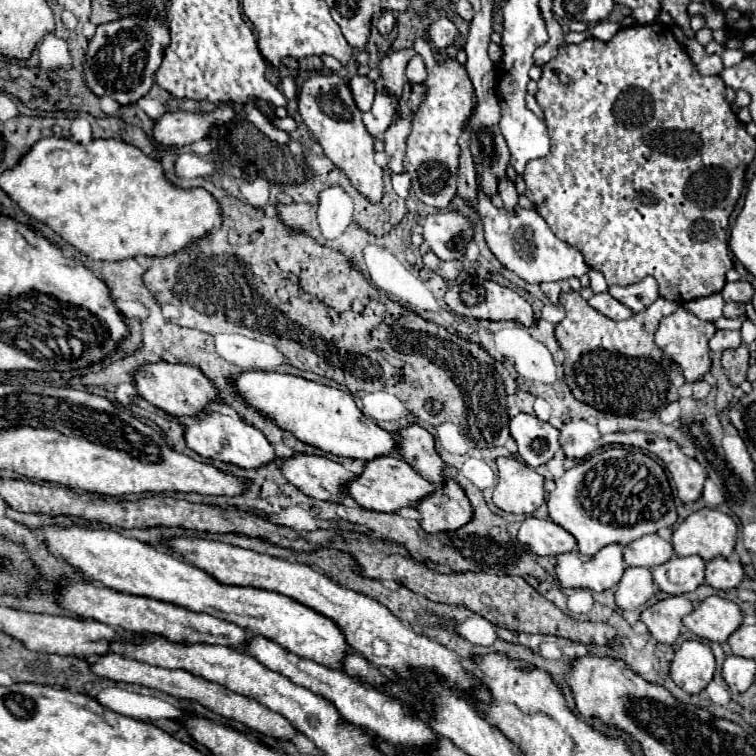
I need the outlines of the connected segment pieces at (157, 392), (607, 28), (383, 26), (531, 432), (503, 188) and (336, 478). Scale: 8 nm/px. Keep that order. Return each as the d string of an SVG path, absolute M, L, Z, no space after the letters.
M159 361L141 367L135 373L135 389L141 397L145 397L145 401L179 419L193 419L195 415L199 415L199 411L207 411L211 403L219 401L217 387L211 387L211 381L199 369L191 369L191 365L185 363L173 365Z
M605 19L605 21L599 21L593 29L591 29L591 33L593 33L593 37L597 37L597 39L601 39L601 41L609 41L615 33L619 31L619 23L615 23L615 21L609 21L609 19Z
M383 11L381 15L379 15L379 19L377 19L377 31L381 33L381 35L385 35L385 33L389 33L391 29L393 29L393 25L395 25L395 15L391 13L391 11Z
M519 413L509 423L511 437L517 441L519 457L529 467L539 467L547 463L559 449L559 431L529 413Z
M505 175L501 181L499 181L499 195L505 203L505 209L507 211L513 211L517 207L517 191L515 191L515 183Z
M319 455L291 457L283 463L283 473L287 481L299 487L305 495L329 503L343 503L347 497L343 483L355 479L355 475L345 471L339 463Z

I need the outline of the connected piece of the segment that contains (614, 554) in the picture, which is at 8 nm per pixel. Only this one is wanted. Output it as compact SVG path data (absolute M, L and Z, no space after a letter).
M607 545L591 559L579 551L559 555L555 567L561 587L585 587L593 591L605 591L619 583L627 565L623 563L623 547Z

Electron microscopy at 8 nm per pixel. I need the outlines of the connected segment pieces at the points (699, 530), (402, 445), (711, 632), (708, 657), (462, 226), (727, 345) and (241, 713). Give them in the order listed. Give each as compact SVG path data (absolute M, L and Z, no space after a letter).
M705 507L691 513L675 527L671 543L677 555L699 555L705 561L723 555L729 557L735 549L737 523L731 515Z
M409 425L397 433L401 437L399 441L399 453L403 459L427 481L431 481L437 489L443 487L445 483L445 461L439 457L435 449L435 437L419 427L419 425Z
M707 597L699 603L699 607L683 619L685 627L689 627L697 637L725 643L729 635L741 627L743 611L737 603L723 597Z
M683 641L671 661L671 679L691 695L701 693L715 673L715 657L707 643Z
M455 209L427 215L423 239L439 259L461 259L473 239L473 221Z
M719 329L715 331L715 335L711 337L711 351L715 353L723 353L725 349L735 349L743 343L741 339L741 331L729 331L729 329Z
M107 653L103 657L99 657L99 661L91 663L91 671L99 677L107 677L111 681L117 683L135 683L135 685L143 685L143 687L151 687L151 689L159 689L167 695L173 695L177 699L191 699L201 703L203 707L211 709L217 715L223 715L227 719L235 719L243 725L247 725L249 729L263 733L267 737L273 737L277 741L291 741L295 735L299 735L299 731L295 731L295 727L291 727L291 723L287 723L287 719L283 719L283 715L275 715L275 711L267 711L267 707L263 707L261 703L255 703L253 699L247 699L243 695L237 695L229 689L225 689L223 685L211 683L203 677L191 675L187 671L173 671L173 669L163 669L163 667L155 667L149 663L139 663L137 659L127 659L123 655L115 655L115 653Z

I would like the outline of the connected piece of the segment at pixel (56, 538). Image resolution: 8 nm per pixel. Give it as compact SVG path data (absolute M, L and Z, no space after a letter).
M47 527L41 531L41 535L53 555L77 567L91 581L111 587L113 591L127 591L127 595L147 595L149 599L175 603L189 611L199 611L231 621L239 627L245 627L251 635L267 635L267 639L275 639L275 643L287 651L331 669L341 669L341 657L349 651L341 629L331 619L315 613L313 609L273 591L223 585L217 579L211 579L211 575L205 571L199 571L199 567L181 563L167 551L155 549L137 539L127 539L117 531L93 527Z

